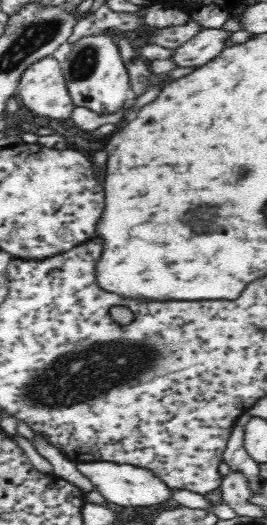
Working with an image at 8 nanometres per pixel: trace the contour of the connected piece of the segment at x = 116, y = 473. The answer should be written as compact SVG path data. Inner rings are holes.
M81 463L75 464L80 473L84 473L91 483L98 485L100 493L109 502L122 507L144 507L158 505L171 498L172 490L162 479L148 469L142 467L119 465L114 463Z

